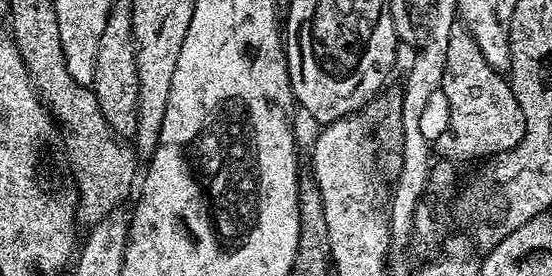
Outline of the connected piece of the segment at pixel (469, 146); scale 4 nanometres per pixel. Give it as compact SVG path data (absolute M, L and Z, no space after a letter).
M461 21L454 23L447 41L447 61L440 94L445 95L445 103L449 106L449 128L435 139L438 156L449 161L484 160L519 145L525 132L525 122L523 109L519 109L519 101L510 80L502 72L487 65L487 57L483 57L479 41L475 41Z

